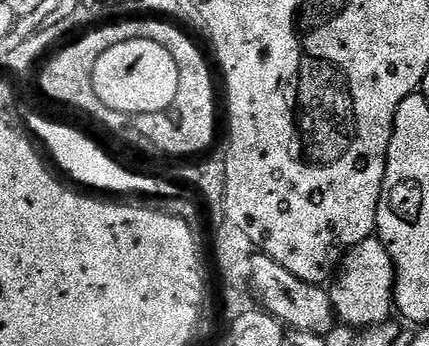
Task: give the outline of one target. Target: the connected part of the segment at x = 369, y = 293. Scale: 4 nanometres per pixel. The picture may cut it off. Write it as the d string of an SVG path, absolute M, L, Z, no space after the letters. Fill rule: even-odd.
M373 236L362 240L353 250L345 254L331 283L330 293L336 317L348 326L360 326L359 328L381 326L393 317L395 289L396 269L392 267L390 252L386 252L379 237Z

